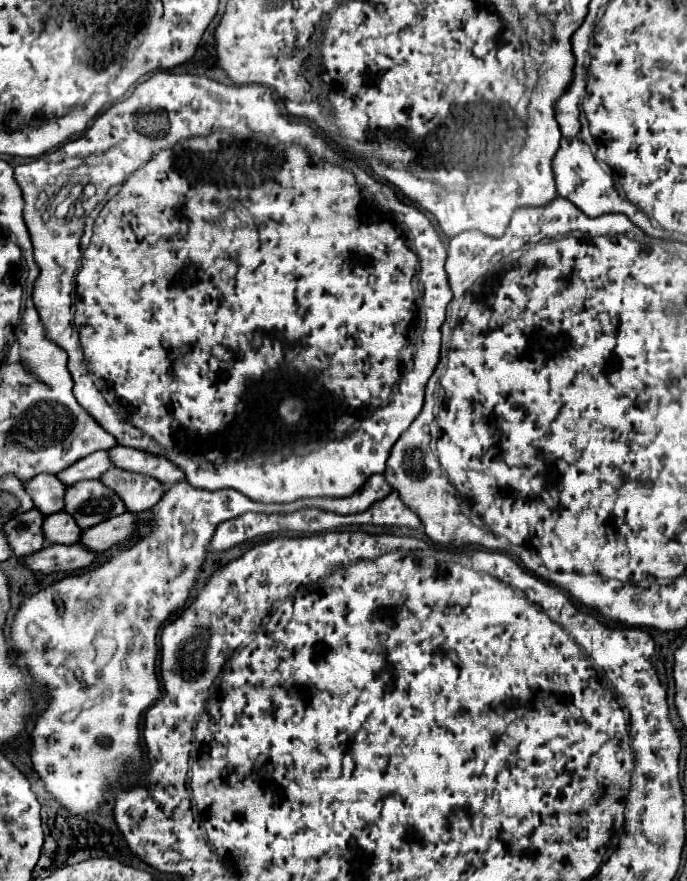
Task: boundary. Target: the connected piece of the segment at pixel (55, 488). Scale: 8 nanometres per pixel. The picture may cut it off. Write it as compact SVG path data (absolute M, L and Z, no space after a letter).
M39 474L27 484L27 492L35 500L35 508L43 510L43 514L55 514L65 508L65 492L67 484L61 482L55 474Z

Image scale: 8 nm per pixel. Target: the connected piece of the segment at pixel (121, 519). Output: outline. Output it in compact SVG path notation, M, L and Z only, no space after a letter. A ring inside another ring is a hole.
M125 512L121 516L105 520L103 524L97 524L95 528L87 528L81 536L81 542L95 552L105 552L113 546L133 540L135 534L137 534L137 518L135 514Z

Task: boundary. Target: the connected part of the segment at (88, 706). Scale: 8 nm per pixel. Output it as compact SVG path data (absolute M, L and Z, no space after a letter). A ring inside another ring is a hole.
M371 476L367 484L355 496L345 498L311 498L293 500L291 504L263 504L249 500L235 490L207 492L191 486L189 482L173 484L163 500L151 510L153 532L141 536L129 550L117 552L97 568L85 570L75 576L67 576L61 582L29 596L19 608L13 622L13 646L19 652L19 662L25 658L33 678L45 682L51 692L49 708L39 716L31 738L31 760L37 774L43 778L47 790L73 814L85 814L95 810L103 800L103 784L122 777L135 777L144 769L145 758L140 744L139 720L141 714L159 698L159 680L155 674L157 658L157 632L159 626L177 610L185 606L185 600L197 580L199 568L205 560L205 548L211 542L215 528L245 512L293 512L307 506L319 506L335 514L357 514L367 510L373 502L385 498L391 486L385 478Z

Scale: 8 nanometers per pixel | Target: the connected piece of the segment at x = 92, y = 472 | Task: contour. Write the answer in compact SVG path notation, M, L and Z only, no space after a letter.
M99 450L99 452L93 452L93 456L85 456L83 460L75 462L71 468L67 468L63 474L57 474L57 476L63 476L63 480L67 480L67 484L75 484L79 480L99 478L109 468L113 468L109 450Z

